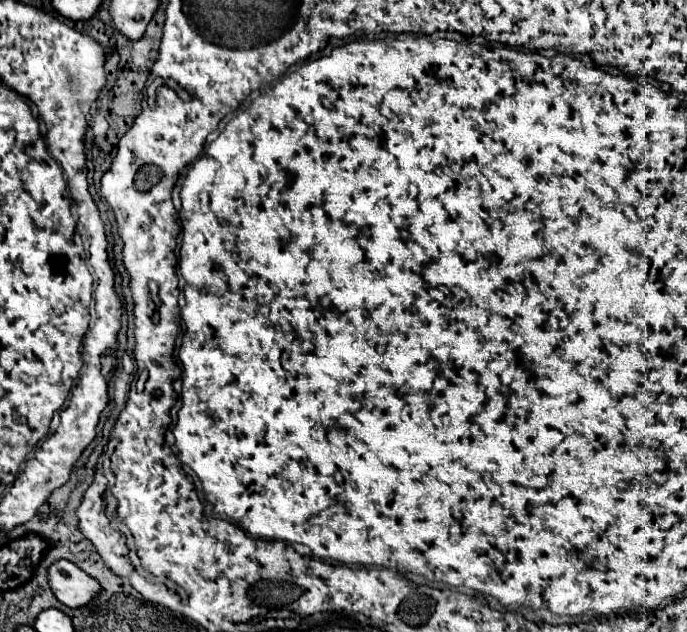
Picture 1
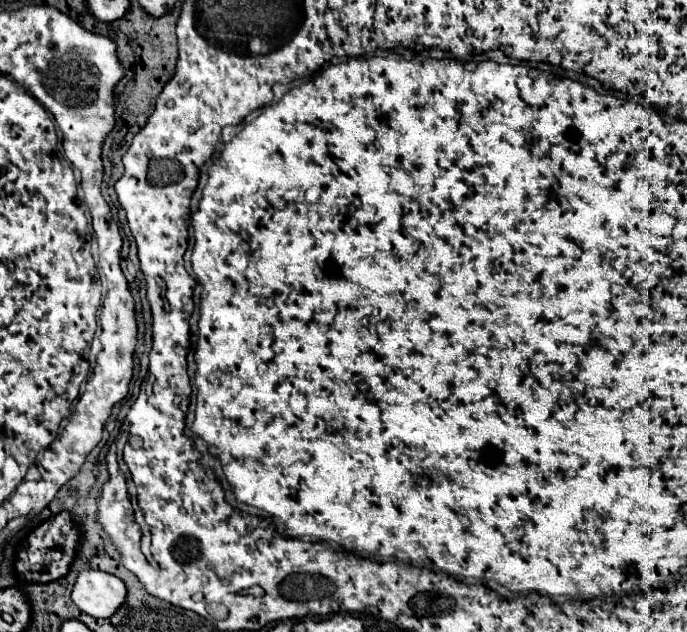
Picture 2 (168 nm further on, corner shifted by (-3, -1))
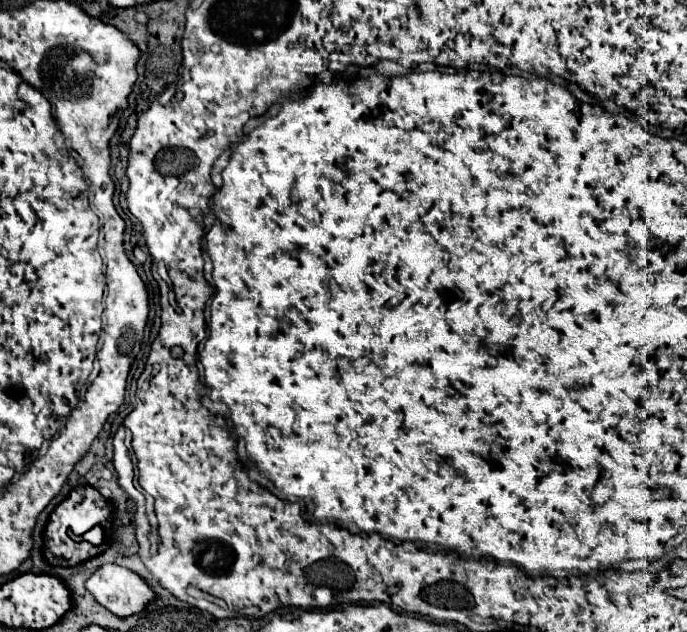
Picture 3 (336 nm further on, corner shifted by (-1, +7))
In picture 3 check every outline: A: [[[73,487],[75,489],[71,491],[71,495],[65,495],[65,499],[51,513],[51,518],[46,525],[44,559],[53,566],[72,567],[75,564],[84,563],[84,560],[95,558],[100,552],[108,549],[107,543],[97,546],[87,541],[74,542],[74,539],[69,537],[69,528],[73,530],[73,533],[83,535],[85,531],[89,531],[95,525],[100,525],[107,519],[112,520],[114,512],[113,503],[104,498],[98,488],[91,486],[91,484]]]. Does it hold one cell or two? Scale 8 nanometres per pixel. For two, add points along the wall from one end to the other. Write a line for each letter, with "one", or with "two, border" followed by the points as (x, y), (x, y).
A: one

